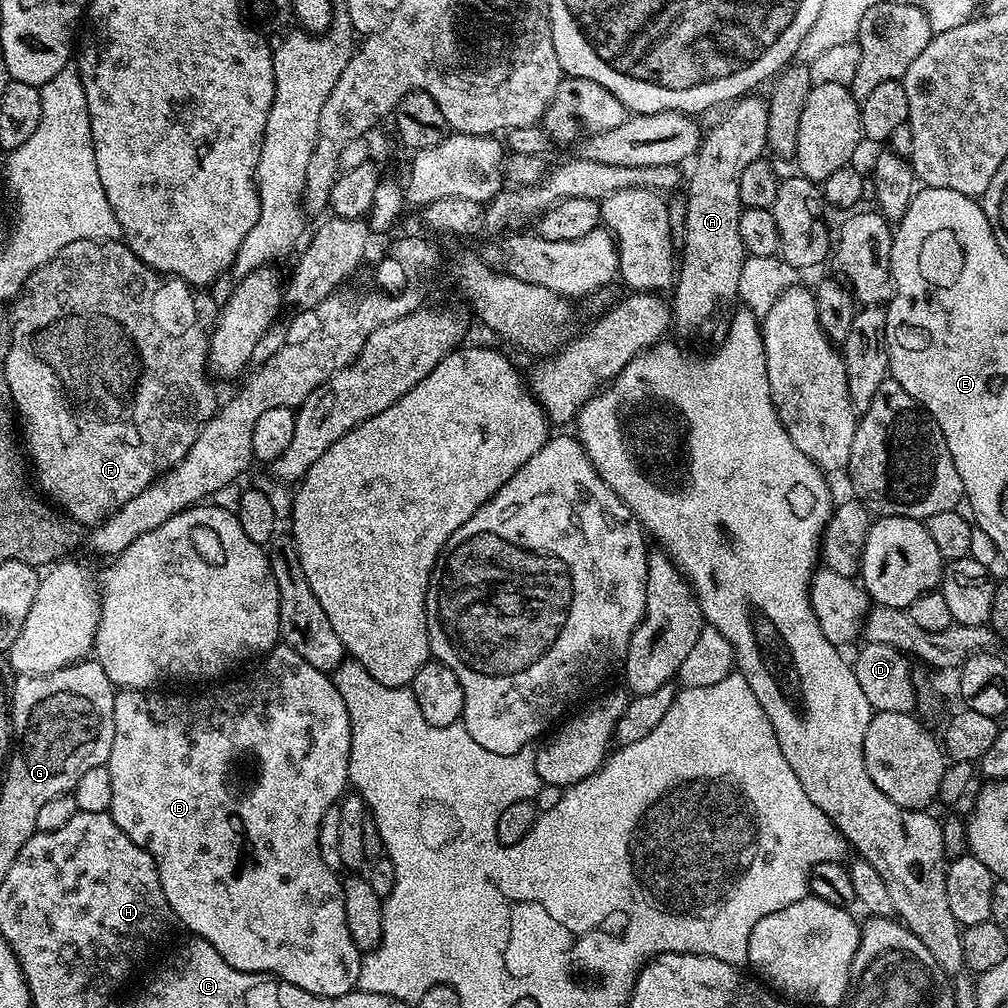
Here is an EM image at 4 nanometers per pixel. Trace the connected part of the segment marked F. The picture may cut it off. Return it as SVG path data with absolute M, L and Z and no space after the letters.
M83 240L70 242L70 246L62 246L62 250L58 250L58 254L50 258L50 262L38 266L38 270L34 270L34 274L26 278L24 288L16 299L11 301L12 337L10 350L2 362L2 371L10 386L19 423L20 420L24 423L22 440L26 445L27 455L28 452L32 455L32 464L36 467L36 476L40 479L41 486L77 523L83 526L99 524L126 502L130 502L130 498L142 494L142 490L152 485L157 476L163 476L169 468L175 468L178 462L182 462L182 458L186 458L190 446L204 428L204 423L215 414L218 399L216 400L216 392L212 389L213 381L208 371L208 343L212 340L212 329L216 326L218 300L208 292L211 291L190 287L177 276L155 272L120 240Z

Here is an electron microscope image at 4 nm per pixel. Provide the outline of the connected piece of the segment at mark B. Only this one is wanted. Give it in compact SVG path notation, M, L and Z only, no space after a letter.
M277 643L260 662L260 668L254 669L249 676L232 680L229 684L217 683L205 687L208 688L205 692L196 692L193 696L167 696L161 690L117 691L114 698L114 746L110 746L107 763L110 786L114 790L110 814L118 827L135 844L147 848L154 858L173 917L179 923L181 920L192 931L193 937L210 942L226 963L243 972L279 976L310 994L344 996L356 988L362 954L354 946L354 938L350 938L350 929L346 927L341 877L332 872L326 862L322 862L322 854L318 850L318 830L322 826L322 818L326 818L326 810L337 807L350 784L348 763L352 749L352 720L346 714L346 702L342 702L342 694L338 694L335 679L329 673L314 670L302 654L287 644Z

